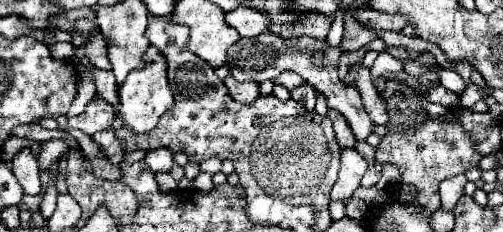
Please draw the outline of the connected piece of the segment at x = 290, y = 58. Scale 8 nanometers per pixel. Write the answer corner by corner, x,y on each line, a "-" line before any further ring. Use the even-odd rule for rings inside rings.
261,33
257,37
241,37
235,45
227,49
227,59
225,67
229,67
231,75
237,81
267,81
279,77
283,71
295,71
301,77
305,77
319,93
325,95
327,107
339,111
347,121
349,127
355,135
355,141
365,141
373,133
373,123
369,121
369,113
363,107
361,95
357,93
355,87
349,87
341,83
337,75
337,63
341,57
339,47
329,47
325,41
317,41
311,37
293,37
293,39
283,39
273,33

